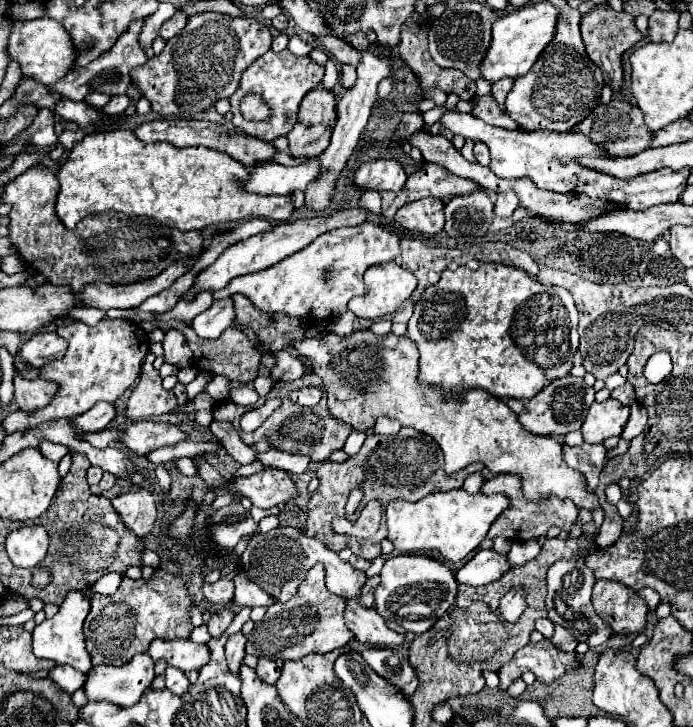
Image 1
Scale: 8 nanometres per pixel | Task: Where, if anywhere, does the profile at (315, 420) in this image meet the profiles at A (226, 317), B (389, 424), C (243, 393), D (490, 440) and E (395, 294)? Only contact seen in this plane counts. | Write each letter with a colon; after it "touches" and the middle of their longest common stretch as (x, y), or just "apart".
A: apart
B: apart
C: touches (239, 403)
D: touches (342, 421)
E: apart

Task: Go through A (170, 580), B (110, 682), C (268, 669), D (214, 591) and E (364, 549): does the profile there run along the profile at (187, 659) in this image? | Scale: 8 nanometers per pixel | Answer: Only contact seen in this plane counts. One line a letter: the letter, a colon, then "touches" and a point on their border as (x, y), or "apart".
A: touches (165, 639)
B: touches (151, 657)
C: apart
D: apart
E: apart

